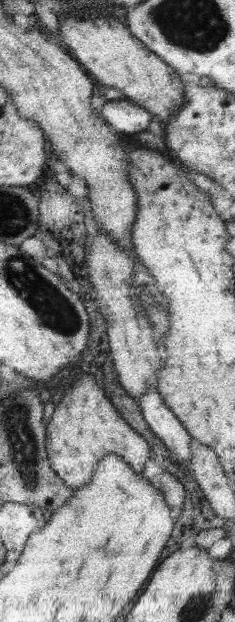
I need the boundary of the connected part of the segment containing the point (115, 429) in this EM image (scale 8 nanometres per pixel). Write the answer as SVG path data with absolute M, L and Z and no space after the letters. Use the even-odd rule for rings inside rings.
M86 372L79 376L59 397L61 400L54 405L51 419L47 423L46 454L51 454L51 466L55 466L55 474L71 490L83 488L91 481L95 468L107 453L119 454L137 474L143 474L145 461L149 458L145 440L115 410L91 374Z

